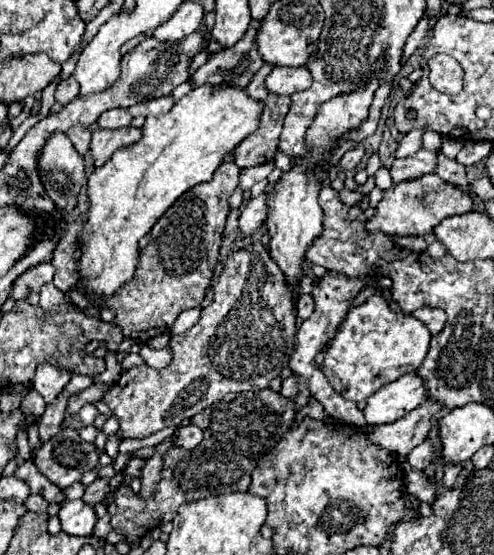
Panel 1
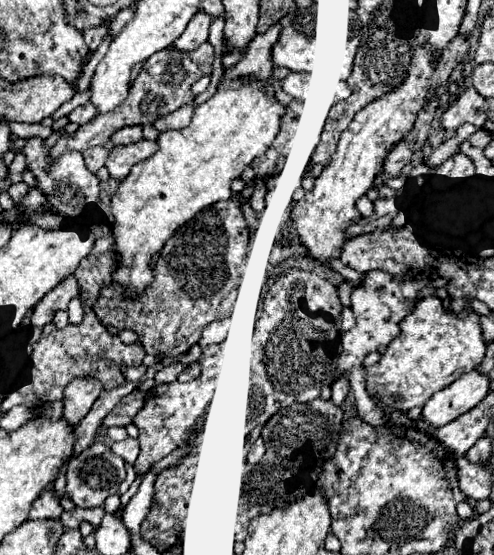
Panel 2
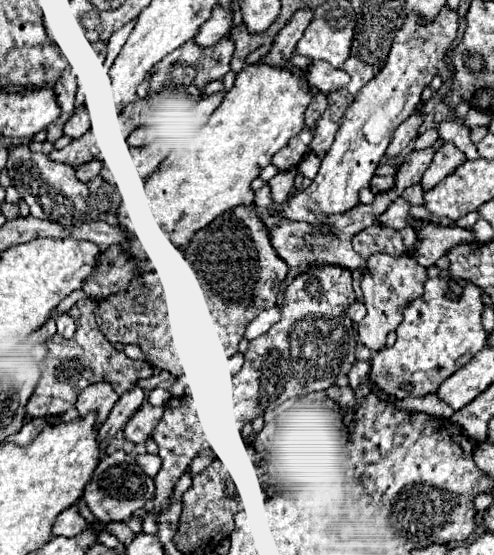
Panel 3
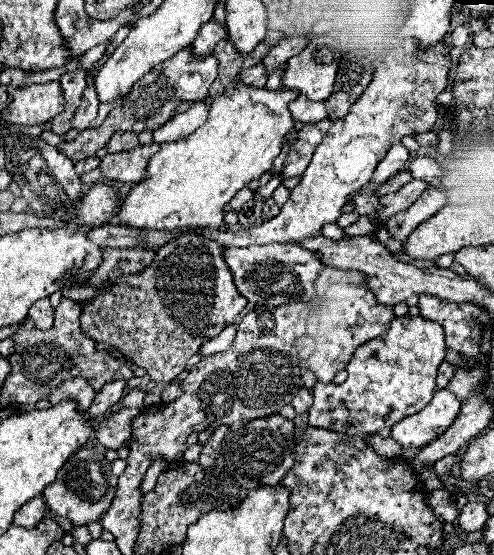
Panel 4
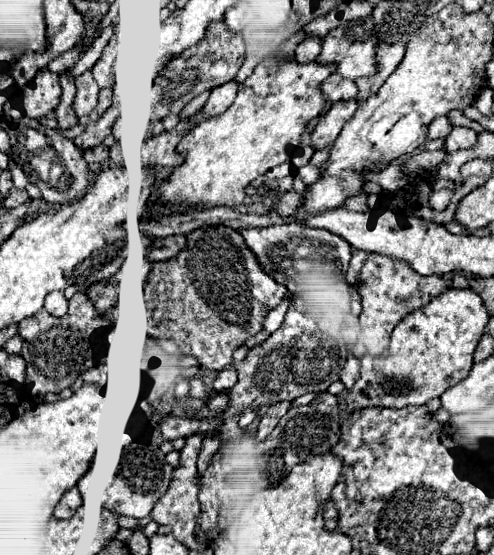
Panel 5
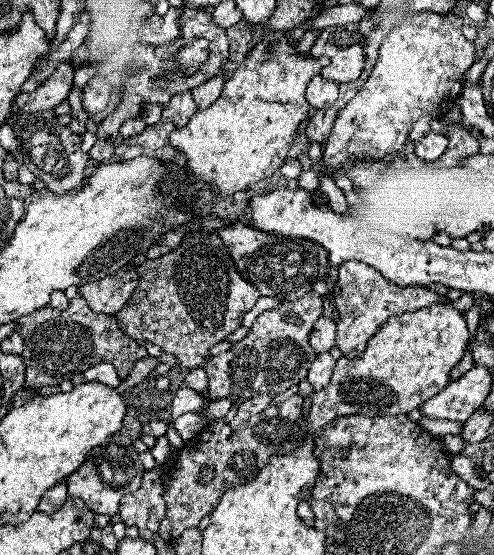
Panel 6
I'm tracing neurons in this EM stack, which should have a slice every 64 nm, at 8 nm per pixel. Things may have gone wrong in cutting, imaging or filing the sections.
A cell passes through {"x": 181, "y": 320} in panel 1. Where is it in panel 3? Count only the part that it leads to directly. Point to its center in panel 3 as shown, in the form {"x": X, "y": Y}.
{"x": 267, "y": 319}

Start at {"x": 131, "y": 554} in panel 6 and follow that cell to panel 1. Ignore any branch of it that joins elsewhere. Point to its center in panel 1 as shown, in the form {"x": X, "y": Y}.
{"x": 78, "y": 518}

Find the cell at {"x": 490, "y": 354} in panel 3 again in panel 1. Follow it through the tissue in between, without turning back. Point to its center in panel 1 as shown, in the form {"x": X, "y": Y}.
{"x": 394, "y": 402}

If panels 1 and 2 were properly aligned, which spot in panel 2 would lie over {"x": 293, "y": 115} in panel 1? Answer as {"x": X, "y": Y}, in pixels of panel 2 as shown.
{"x": 329, "y": 126}

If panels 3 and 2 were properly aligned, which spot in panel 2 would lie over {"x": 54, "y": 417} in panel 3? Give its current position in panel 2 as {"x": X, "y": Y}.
{"x": 42, "y": 403}

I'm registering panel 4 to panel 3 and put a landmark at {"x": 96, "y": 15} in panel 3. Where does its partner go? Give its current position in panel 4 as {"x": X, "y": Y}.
{"x": 89, "y": 20}

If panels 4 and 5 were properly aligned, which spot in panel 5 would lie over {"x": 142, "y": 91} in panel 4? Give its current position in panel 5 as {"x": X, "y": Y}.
{"x": 171, "y": 81}

